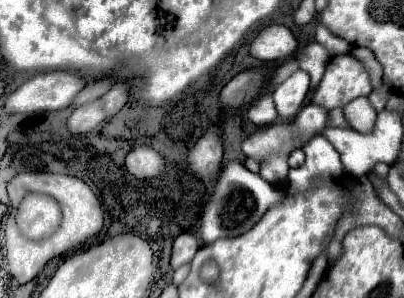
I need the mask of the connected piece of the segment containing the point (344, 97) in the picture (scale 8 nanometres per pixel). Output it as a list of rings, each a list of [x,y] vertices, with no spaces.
[[[351,54],[335,56],[329,60],[327,70],[313,94],[313,104],[333,108],[345,108],[359,96],[369,96],[371,84],[365,68]]]

